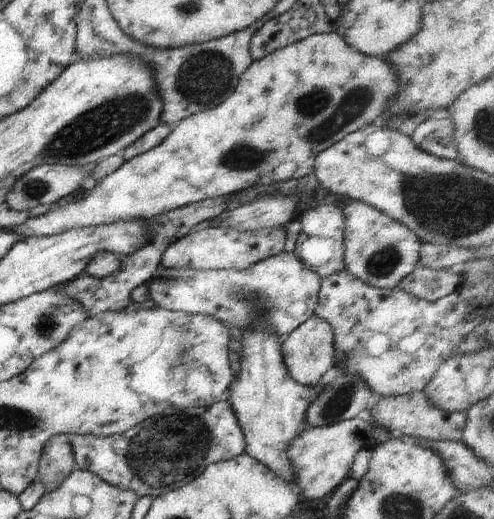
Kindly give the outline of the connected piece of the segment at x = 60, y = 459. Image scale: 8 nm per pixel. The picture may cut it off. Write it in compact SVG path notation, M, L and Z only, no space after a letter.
M68 434L51 436L44 445L39 460L39 478L47 491L57 486L76 468Z

